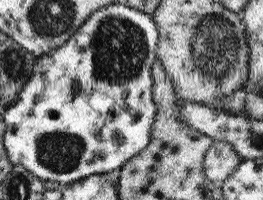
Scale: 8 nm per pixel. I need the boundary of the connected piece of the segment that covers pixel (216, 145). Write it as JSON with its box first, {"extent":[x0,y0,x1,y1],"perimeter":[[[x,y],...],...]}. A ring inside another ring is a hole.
{"extent":[203,140,241,183],"perimeter":[[[213,140],[203,157],[204,175],[209,181],[220,183],[235,170],[240,160],[241,158],[231,149],[229,143]]]}

